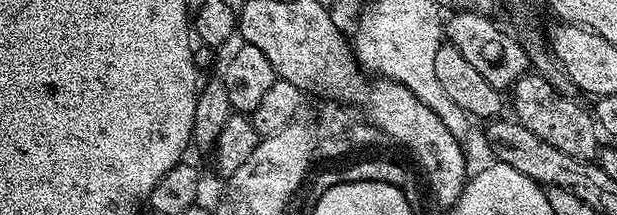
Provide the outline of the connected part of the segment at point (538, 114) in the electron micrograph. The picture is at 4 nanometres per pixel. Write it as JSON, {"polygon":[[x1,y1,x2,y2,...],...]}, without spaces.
{"polygon":[[529,71,513,83,512,109,515,120,525,125,538,139,550,143,550,147,558,147,566,155,579,161,595,162,598,150,601,148,601,138,598,136,598,126,593,114,588,113,568,93,560,93,545,77,535,71]]}

